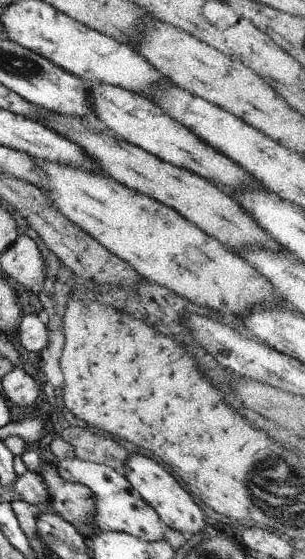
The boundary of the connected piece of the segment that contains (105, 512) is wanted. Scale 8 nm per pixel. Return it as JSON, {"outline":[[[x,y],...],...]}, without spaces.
{"outline":[[[76,457],[59,461],[56,465],[58,475],[71,482],[84,484],[91,492],[95,501],[95,515],[92,535],[103,531],[124,532],[151,542],[162,540],[162,531],[166,525],[162,523],[158,514],[145,502],[140,494],[128,483],[123,473],[118,473],[104,464],[97,464]]]}

